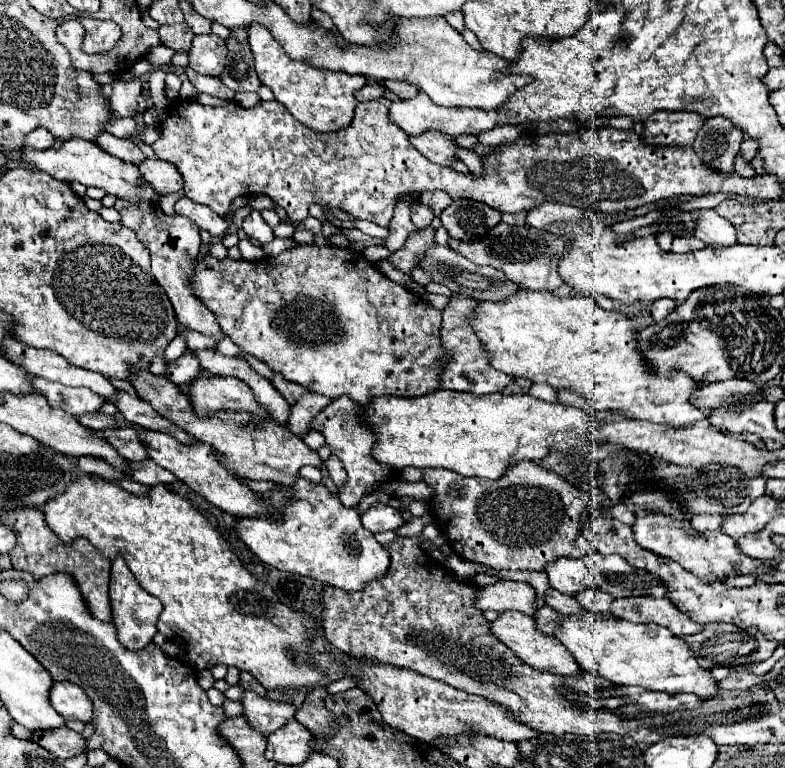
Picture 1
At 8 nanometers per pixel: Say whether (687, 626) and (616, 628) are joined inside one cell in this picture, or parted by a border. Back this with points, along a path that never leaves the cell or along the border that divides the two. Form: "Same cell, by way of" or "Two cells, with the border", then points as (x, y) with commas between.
Two cells, with the border (609, 614), (614, 615), (618, 619), (632, 621), (632, 623), (655, 623), (669, 629), (674, 634), (674, 637), (684, 638)

